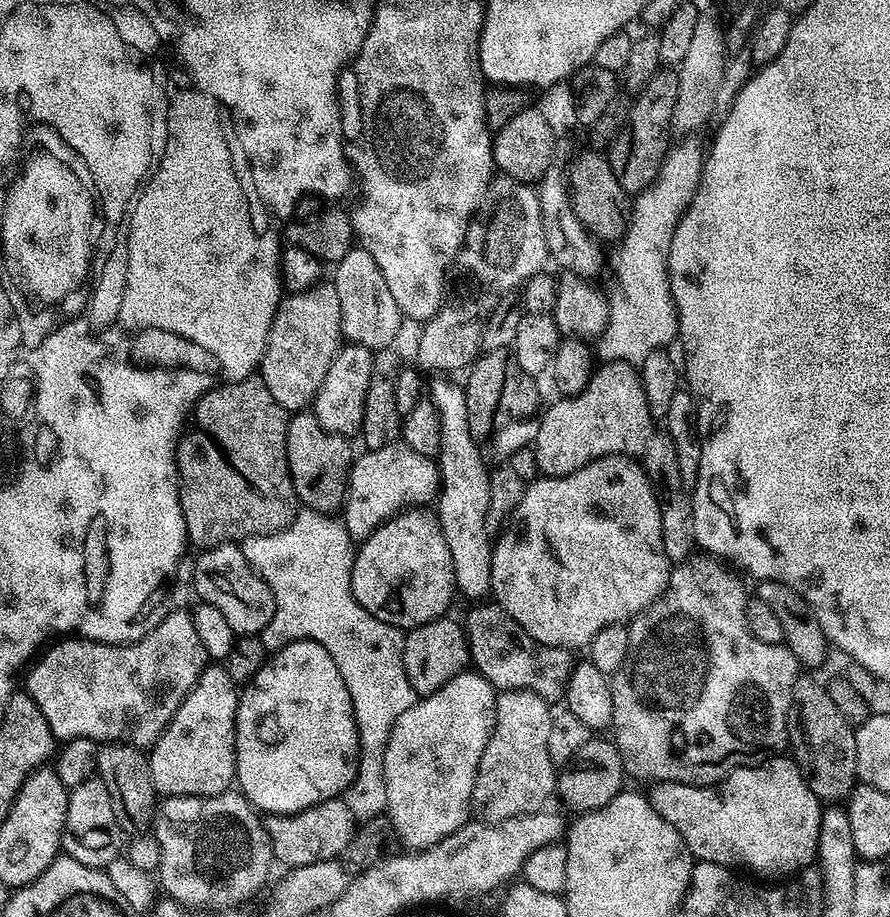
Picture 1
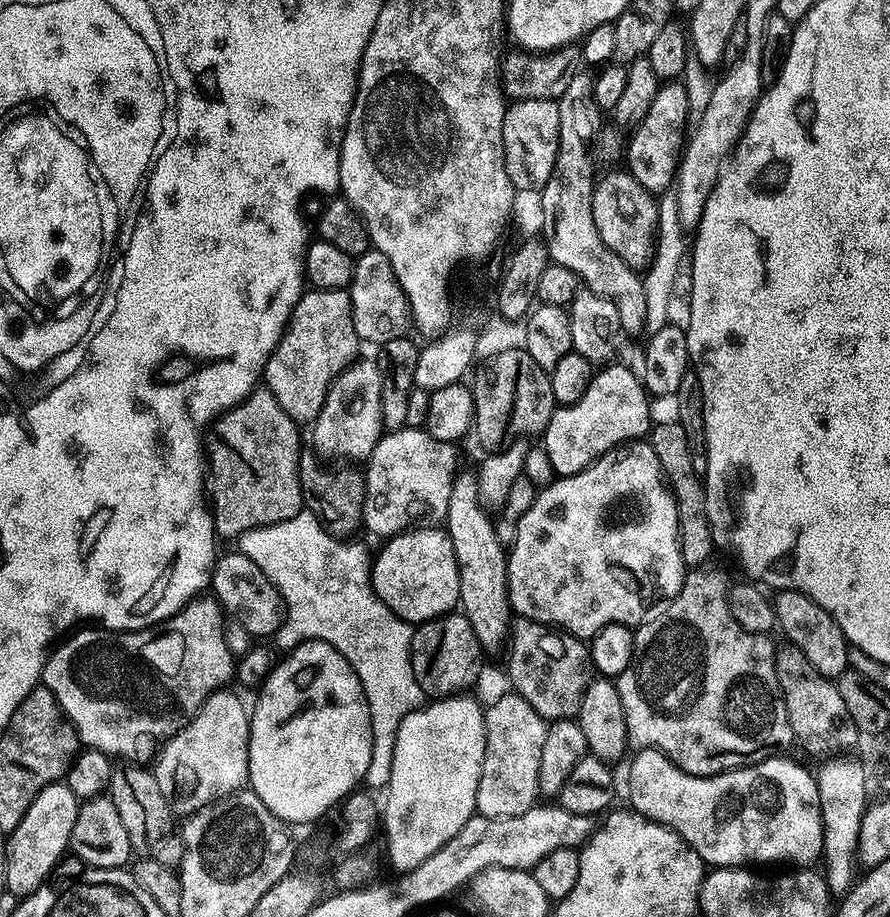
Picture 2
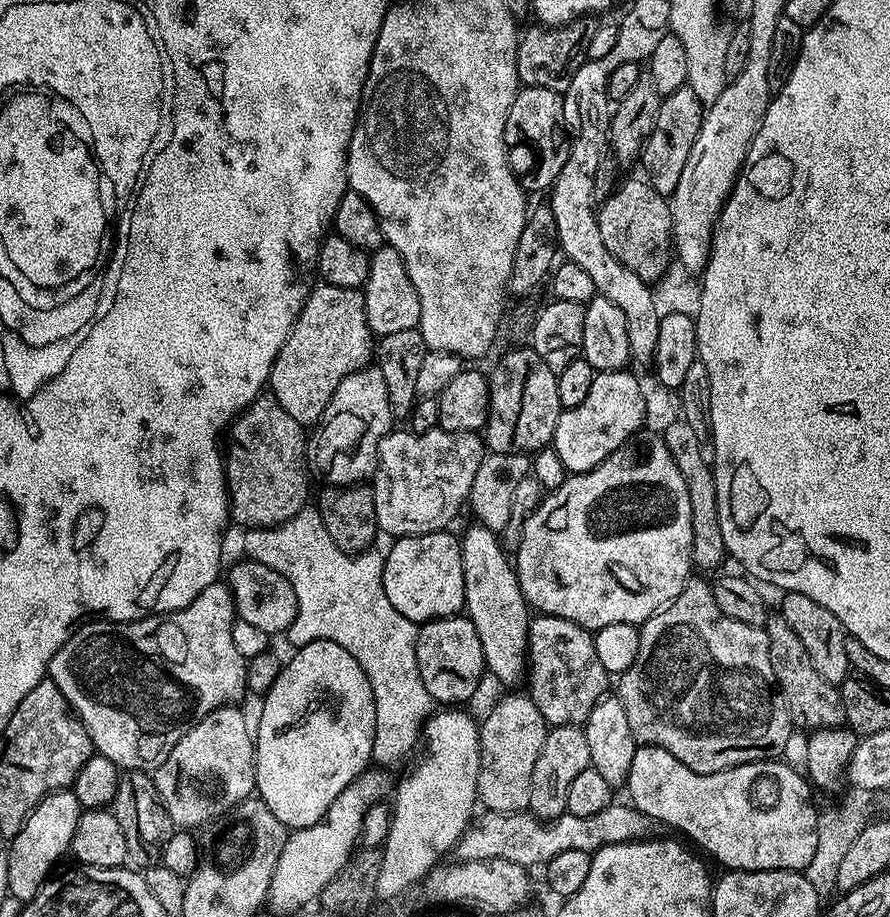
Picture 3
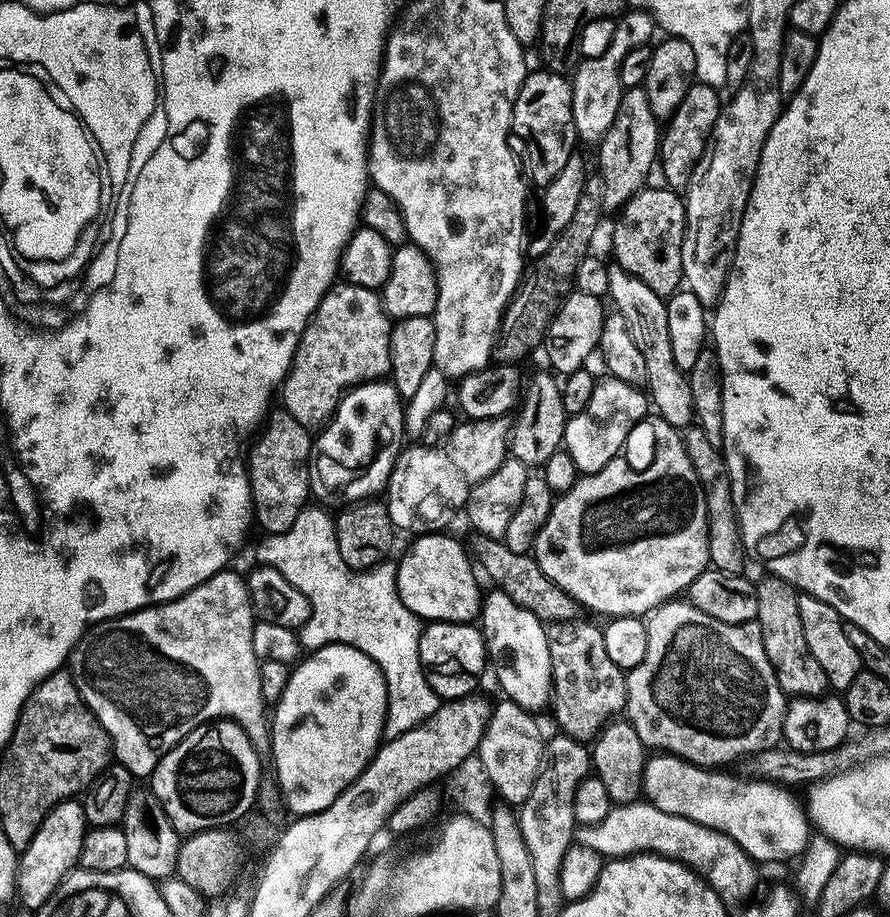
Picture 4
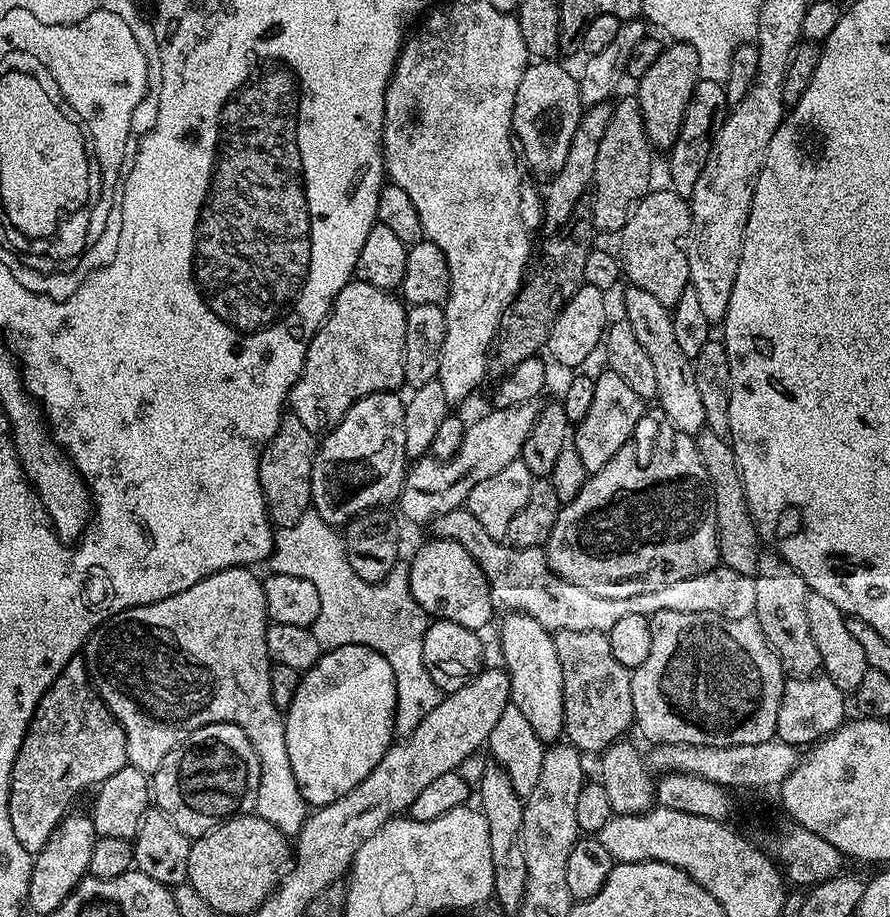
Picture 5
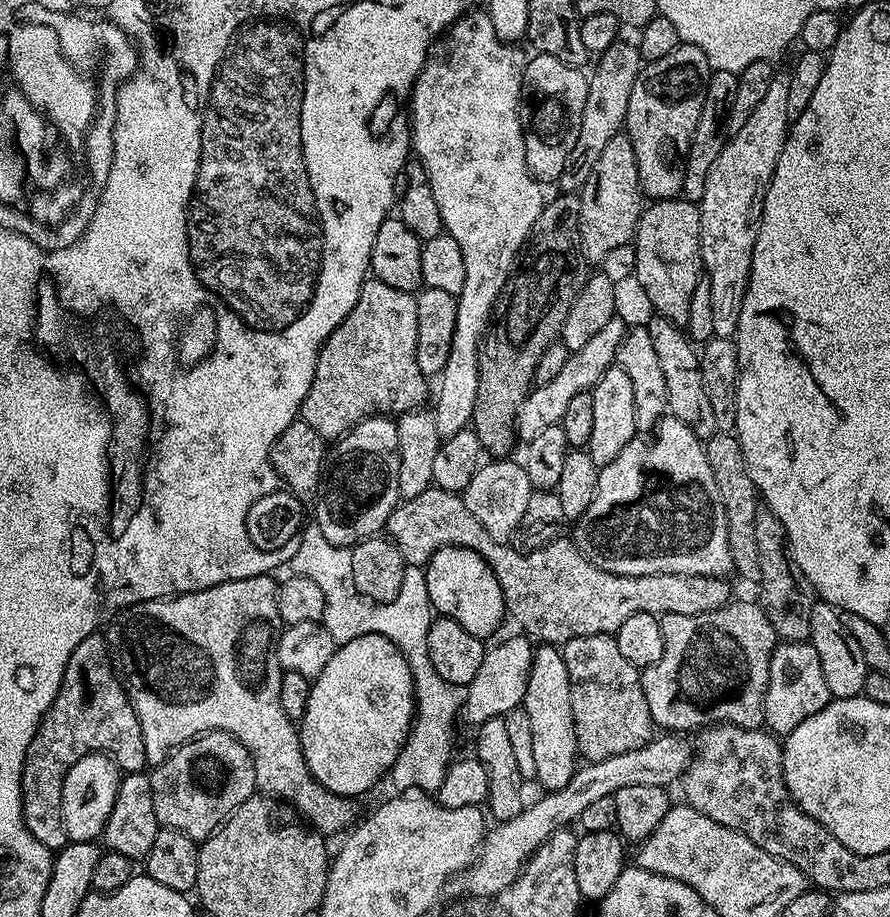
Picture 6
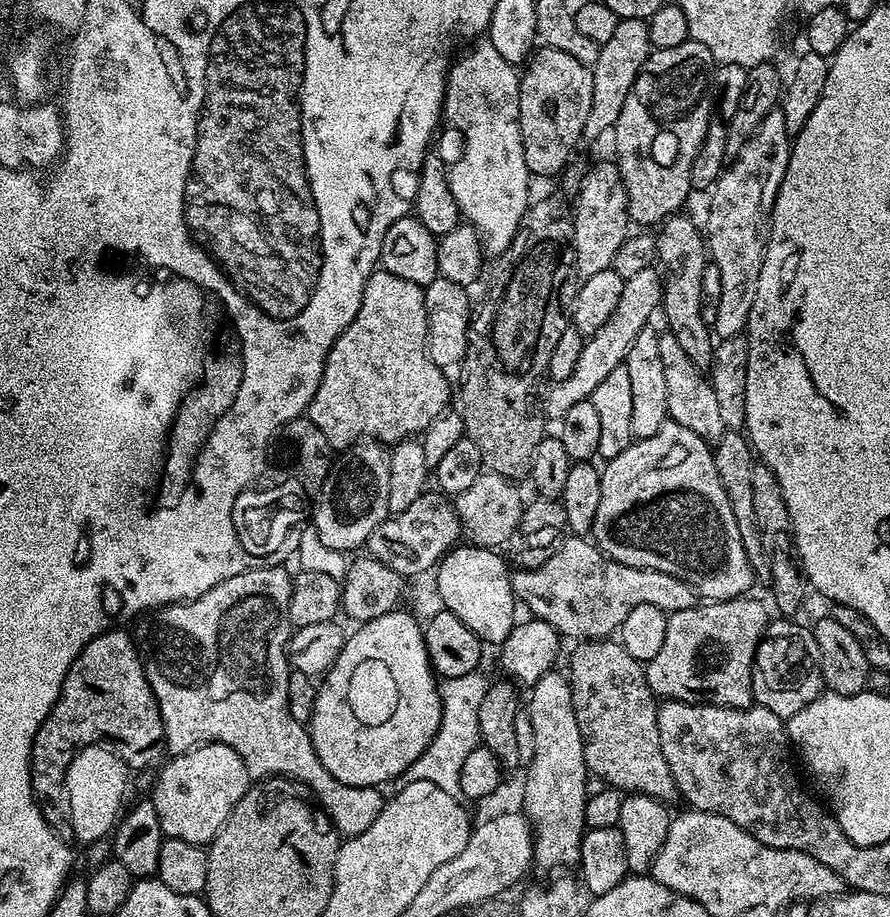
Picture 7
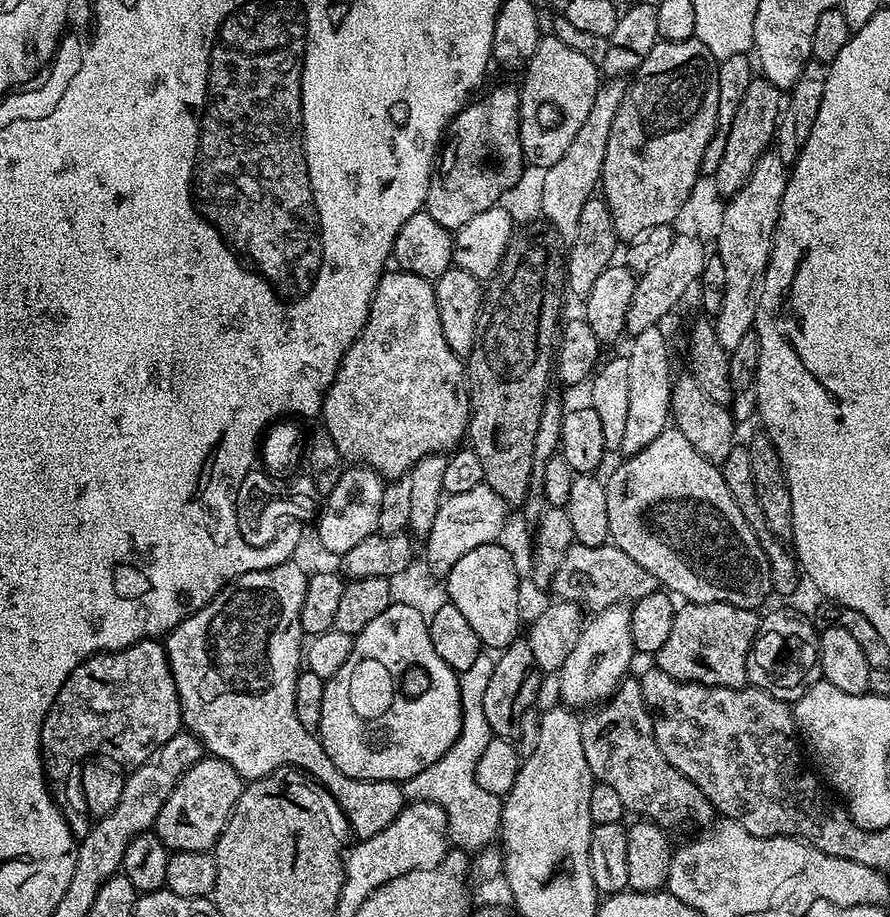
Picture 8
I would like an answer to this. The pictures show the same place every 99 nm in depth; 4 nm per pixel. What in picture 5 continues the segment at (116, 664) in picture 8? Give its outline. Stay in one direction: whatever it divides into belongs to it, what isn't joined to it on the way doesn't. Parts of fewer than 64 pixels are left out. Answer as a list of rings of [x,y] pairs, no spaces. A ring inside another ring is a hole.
[[[80,658],[66,662],[66,666],[38,702],[32,721],[28,723],[28,729],[22,738],[22,746],[18,746],[18,754],[14,758],[8,799],[10,830],[14,830],[14,838],[18,838],[22,850],[33,854],[41,852],[46,842],[50,842],[50,834],[54,834],[64,817],[69,815],[71,808],[68,807],[71,806],[72,799],[90,784],[99,786],[106,778],[110,778],[110,774],[118,774],[118,770],[122,770],[128,763],[126,734],[107,704],[92,687],[88,665]]]

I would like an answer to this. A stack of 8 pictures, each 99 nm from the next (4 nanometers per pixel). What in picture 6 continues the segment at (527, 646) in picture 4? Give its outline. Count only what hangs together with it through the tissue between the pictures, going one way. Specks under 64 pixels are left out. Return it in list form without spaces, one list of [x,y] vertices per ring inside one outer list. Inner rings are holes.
[[[540,646],[532,653],[532,669],[526,682],[526,694],[522,705],[530,718],[530,730],[534,737],[534,770],[535,783],[541,784],[544,790],[553,790],[566,786],[578,767],[576,735],[574,734],[574,714],[570,702],[570,674],[566,674],[566,662],[563,651],[556,646]]]

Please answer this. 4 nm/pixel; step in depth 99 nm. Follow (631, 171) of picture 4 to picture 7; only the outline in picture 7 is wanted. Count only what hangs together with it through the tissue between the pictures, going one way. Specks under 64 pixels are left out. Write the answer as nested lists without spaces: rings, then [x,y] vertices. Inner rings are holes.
[[[615,162],[596,164],[589,170],[580,186],[580,193],[576,196],[576,204],[574,200],[572,225],[577,277],[599,274],[612,267],[614,254],[618,254],[618,246],[622,246],[622,242],[626,242],[630,234],[628,195],[620,177],[620,168]]]

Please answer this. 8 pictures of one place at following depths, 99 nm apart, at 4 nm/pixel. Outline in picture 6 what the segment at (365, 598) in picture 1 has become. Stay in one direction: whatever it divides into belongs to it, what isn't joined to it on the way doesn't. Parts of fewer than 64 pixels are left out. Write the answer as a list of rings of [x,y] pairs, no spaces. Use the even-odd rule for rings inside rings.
[[[446,546],[428,559],[424,577],[426,594],[430,594],[433,609],[440,616],[458,622],[462,630],[481,638],[489,638],[499,630],[500,623],[506,620],[502,586],[498,586],[498,578],[494,578],[494,570],[490,570],[482,554],[469,548]]]

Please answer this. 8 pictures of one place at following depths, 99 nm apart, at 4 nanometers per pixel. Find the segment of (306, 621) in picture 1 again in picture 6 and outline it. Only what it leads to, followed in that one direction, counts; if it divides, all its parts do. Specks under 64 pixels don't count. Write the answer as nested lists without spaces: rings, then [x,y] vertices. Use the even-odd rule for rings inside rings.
[[[315,522],[305,523],[300,533],[298,550],[294,550],[290,554],[291,560],[291,571],[295,575],[310,578],[310,582],[314,582],[322,589],[322,598],[326,598],[322,623],[326,630],[330,630],[330,634],[335,640],[343,642],[353,640],[359,636],[365,636],[366,634],[378,634],[379,636],[390,638],[390,642],[394,642],[400,648],[401,654],[404,655],[406,662],[410,666],[410,674],[414,682],[414,694],[416,695],[416,710],[412,728],[408,731],[406,742],[402,746],[398,758],[392,763],[390,780],[392,776],[393,782],[397,784],[395,787],[400,790],[429,786],[428,784],[439,786],[449,764],[454,759],[452,739],[456,736],[456,719],[458,721],[461,719],[464,710],[466,688],[462,684],[446,682],[446,678],[442,678],[442,674],[438,674],[438,670],[434,670],[434,662],[430,662],[428,635],[434,619],[434,609],[430,602],[430,594],[426,594],[424,568],[420,566],[405,567],[404,577],[402,578],[402,590],[398,590],[398,598],[394,598],[394,602],[389,604],[373,604],[372,601],[364,599],[356,592],[354,574],[350,570],[350,562],[352,561],[351,548],[335,548],[333,544],[326,542],[322,530]]]

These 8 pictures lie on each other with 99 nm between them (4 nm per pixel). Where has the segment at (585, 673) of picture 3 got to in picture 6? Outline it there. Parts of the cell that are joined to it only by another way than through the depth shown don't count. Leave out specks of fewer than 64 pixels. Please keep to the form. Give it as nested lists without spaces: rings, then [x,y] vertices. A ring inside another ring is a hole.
[[[594,634],[586,638],[574,638],[562,646],[564,661],[566,662],[566,674],[570,674],[570,702],[572,703],[572,713],[574,714],[574,734],[576,735],[576,751],[585,761],[596,761],[613,758],[614,755],[624,754],[630,750],[638,750],[639,747],[646,746],[654,736],[654,725],[650,706],[646,706],[646,694],[642,694],[642,682],[640,681],[641,669],[634,665],[618,651],[618,642],[615,635]]]

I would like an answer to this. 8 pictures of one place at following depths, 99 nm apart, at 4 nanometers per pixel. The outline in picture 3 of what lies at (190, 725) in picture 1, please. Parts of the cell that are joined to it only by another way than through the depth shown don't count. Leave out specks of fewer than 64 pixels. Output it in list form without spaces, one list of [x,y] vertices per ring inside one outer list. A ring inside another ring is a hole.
[[[236,706],[215,708],[206,714],[181,740],[176,743],[174,750],[154,769],[156,793],[168,812],[173,825],[184,830],[192,830],[203,826],[210,820],[215,820],[223,812],[229,812],[235,804],[249,799],[256,787],[256,746],[254,732],[250,720],[236,709]]]

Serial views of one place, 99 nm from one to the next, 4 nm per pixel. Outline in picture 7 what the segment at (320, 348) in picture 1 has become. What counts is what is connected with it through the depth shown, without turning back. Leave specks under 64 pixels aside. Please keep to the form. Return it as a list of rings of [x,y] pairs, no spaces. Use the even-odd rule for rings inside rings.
[[[377,270],[370,274],[366,290],[362,294],[362,306],[346,330],[334,342],[322,370],[322,382],[308,404],[307,417],[322,430],[326,442],[333,450],[343,450],[361,442],[379,442],[395,446],[404,440],[419,437],[428,429],[430,422],[449,407],[449,377],[434,366],[428,357],[428,323],[424,289],[404,278]]]

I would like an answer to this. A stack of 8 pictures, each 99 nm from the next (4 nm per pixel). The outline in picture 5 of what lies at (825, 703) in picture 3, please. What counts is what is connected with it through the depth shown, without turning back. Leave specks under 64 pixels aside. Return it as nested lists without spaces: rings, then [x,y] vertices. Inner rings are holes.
[[[761,551],[754,577],[754,619],[762,626],[762,634],[766,634],[766,642],[775,650],[785,673],[792,676],[814,676],[821,671],[818,646],[814,646],[810,621],[806,618],[809,594],[808,584],[794,566],[787,564],[775,551]]]

